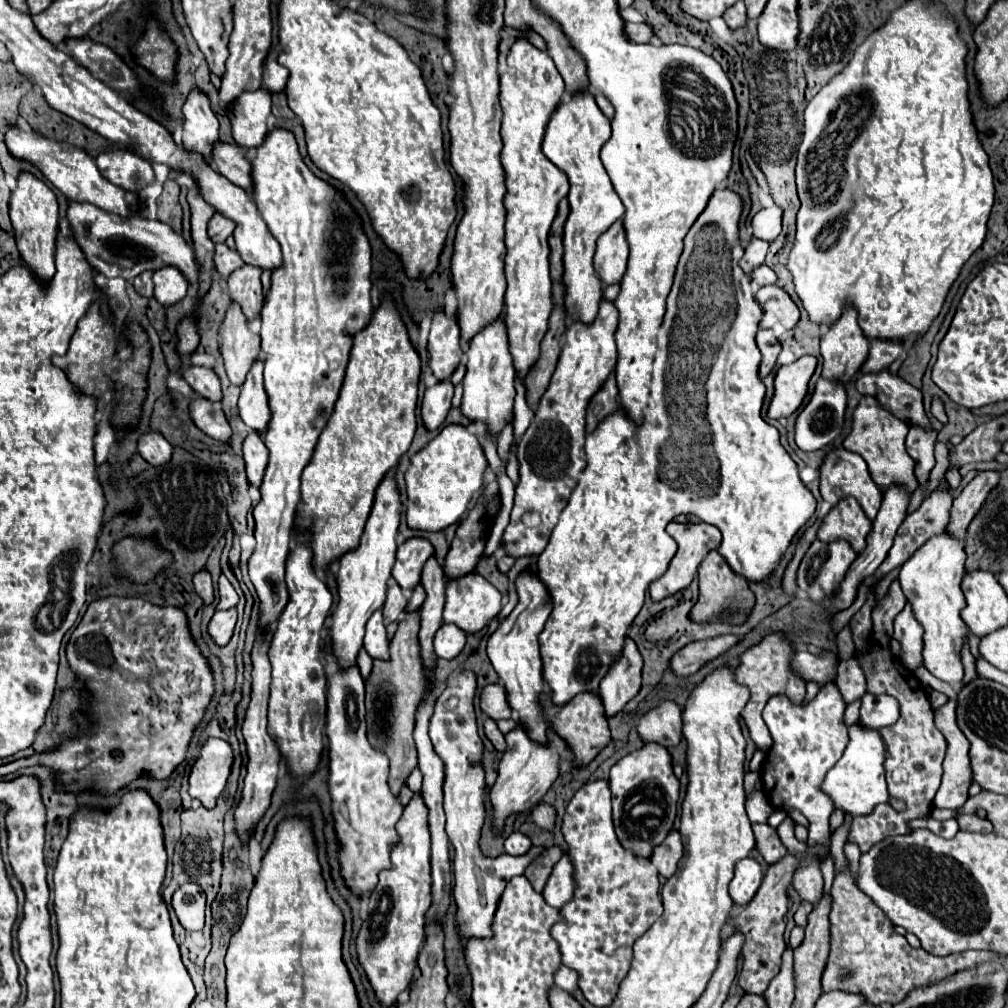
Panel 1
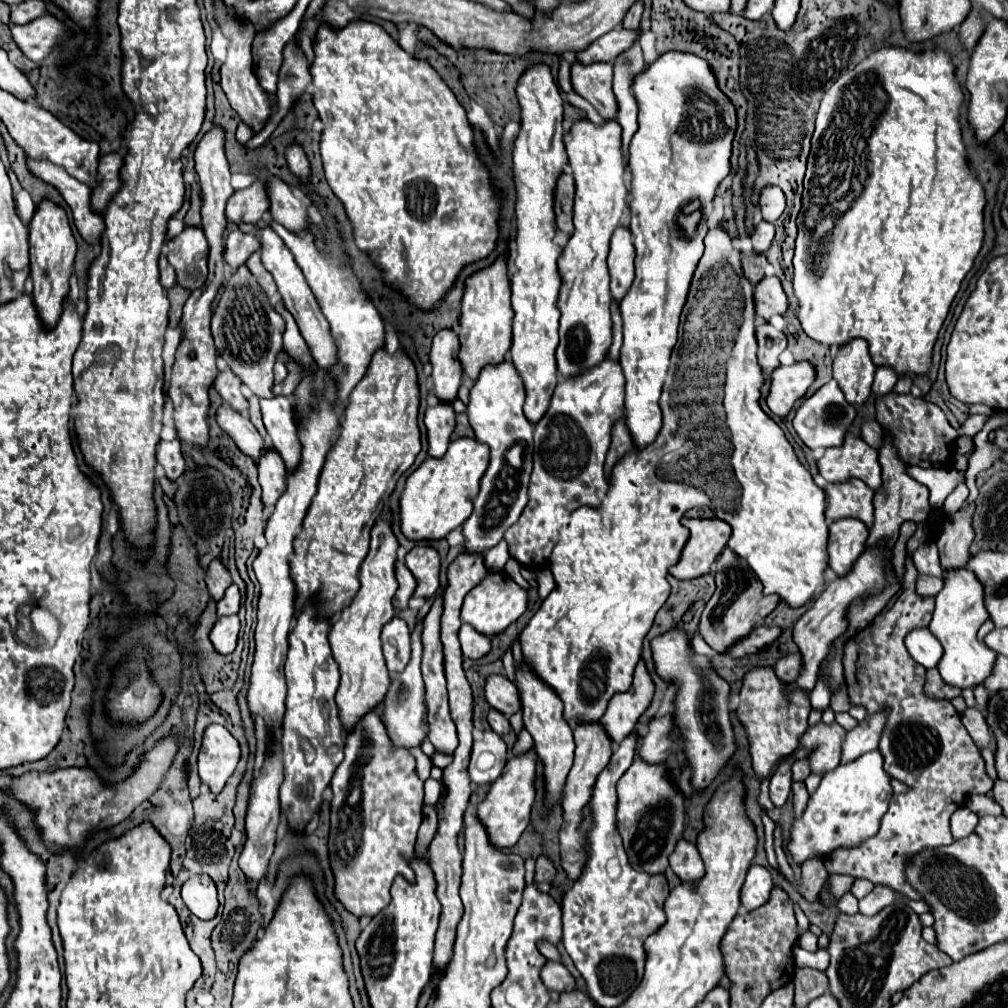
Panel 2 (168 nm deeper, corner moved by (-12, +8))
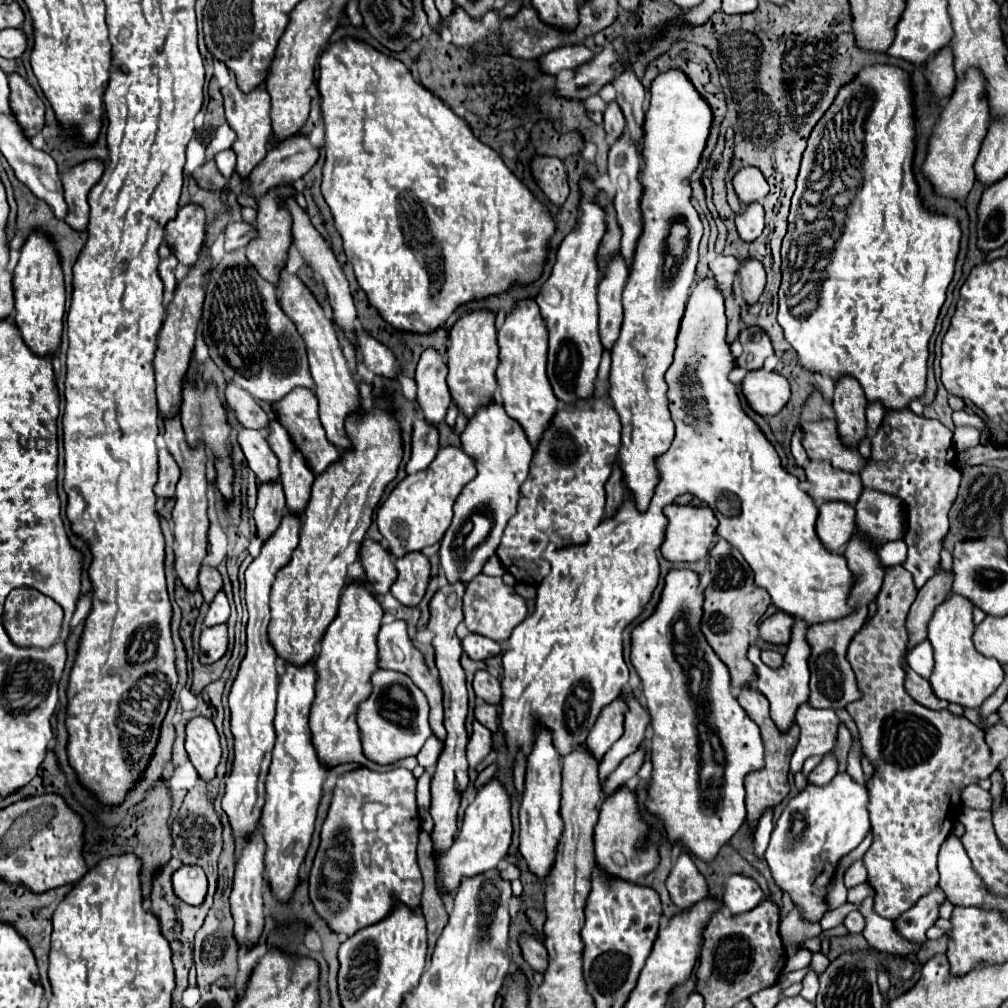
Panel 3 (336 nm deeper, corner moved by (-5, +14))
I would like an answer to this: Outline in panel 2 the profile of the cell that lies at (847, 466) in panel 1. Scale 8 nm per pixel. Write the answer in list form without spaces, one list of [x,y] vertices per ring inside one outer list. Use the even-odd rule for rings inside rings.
[[[852,433],[844,437],[842,445],[826,449],[818,467],[820,475],[828,483],[844,483],[856,477],[862,479],[872,491],[878,491],[882,487],[878,451]]]

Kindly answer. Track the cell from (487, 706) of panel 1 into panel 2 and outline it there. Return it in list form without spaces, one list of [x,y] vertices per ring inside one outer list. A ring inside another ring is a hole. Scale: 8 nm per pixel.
[[[490,675],[486,679],[486,701],[508,717],[522,709],[518,699],[518,689],[504,675]]]

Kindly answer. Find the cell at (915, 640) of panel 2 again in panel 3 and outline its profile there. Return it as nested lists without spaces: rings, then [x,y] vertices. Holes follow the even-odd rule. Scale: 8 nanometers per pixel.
[[[923,641],[921,645],[917,645],[917,649],[911,649],[907,655],[907,661],[917,675],[921,675],[923,679],[929,679],[933,665],[935,665],[933,663],[933,649],[931,649],[929,641]]]

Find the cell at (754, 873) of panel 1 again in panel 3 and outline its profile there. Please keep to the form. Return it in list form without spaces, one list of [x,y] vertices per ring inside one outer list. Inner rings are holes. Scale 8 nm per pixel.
[[[731,875],[729,881],[725,883],[725,895],[723,895],[723,905],[731,911],[731,915],[741,915],[751,911],[763,901],[763,891],[761,887],[743,875]]]

